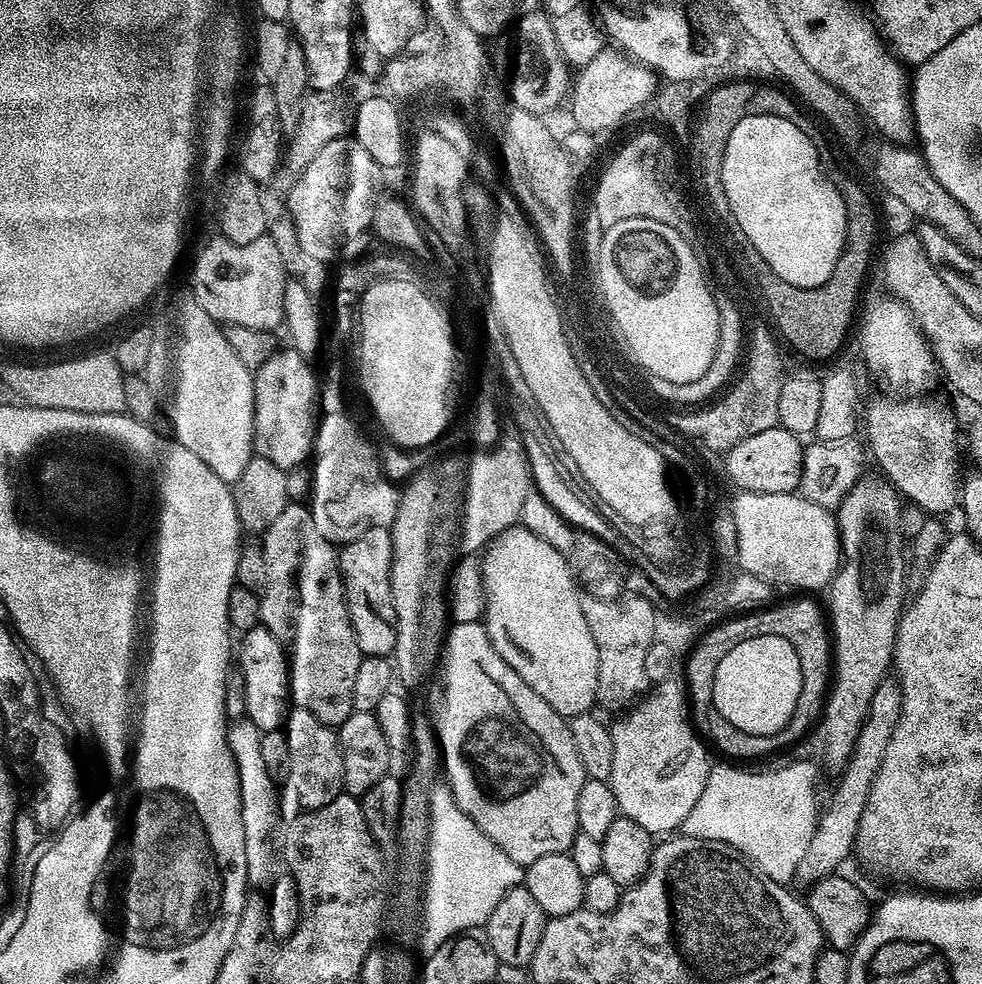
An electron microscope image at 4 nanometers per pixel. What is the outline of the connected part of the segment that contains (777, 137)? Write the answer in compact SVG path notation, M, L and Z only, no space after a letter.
M744 115L742 119L734 126L730 133L729 141L726 142L724 161L722 162L722 185L725 188L726 198L730 198L730 203L736 207L736 217L738 222L752 236L753 242L760 248L760 253L768 261L770 266L776 268L779 276L784 276L785 280L793 284L816 284L822 286L834 274L834 266L840 257L840 251L844 248L844 231L846 230L846 206L842 206L842 194L830 182L830 178L824 173L820 163L818 148L811 138L798 130L792 122L784 118L751 116Z

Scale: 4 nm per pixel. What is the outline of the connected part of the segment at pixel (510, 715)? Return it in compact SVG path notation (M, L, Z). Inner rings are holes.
M453 623L447 629L438 676L439 672L440 693L437 694L432 708L430 707L430 715L432 727L436 730L436 743L440 746L444 779L447 780L452 797L458 802L458 806L478 826L478 830L482 830L482 834L486 834L486 838L490 838L507 856L514 858L514 862L518 862L521 866L538 862L538 858L543 858L545 854L568 852L572 847L576 833L580 831L578 826L578 794L586 779L582 758L578 758L578 746L574 746L569 721L565 717L559 716L554 710L554 706L550 706L550 702L546 702L541 696L534 694L534 690L530 690L530 686L526 686L526 682L516 673L514 666L510 666L506 662L506 658L502 658L502 654L498 654L498 650L492 645L483 623Z

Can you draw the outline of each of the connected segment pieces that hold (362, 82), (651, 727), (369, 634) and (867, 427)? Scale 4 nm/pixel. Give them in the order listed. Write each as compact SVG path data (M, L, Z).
M354 70L338 86L330 90L312 90L302 102L302 115L298 122L298 130L294 130L286 140L286 147L280 158L280 168L273 174L271 180L262 188L262 211L266 218L266 235L272 239L282 258L285 273L300 274L306 263L302 246L298 242L298 230L294 230L294 218L288 208L288 196L292 192L294 182L302 178L302 170L310 166L310 162L320 160L323 152L335 140L351 133L356 127L358 106L366 102L366 98L377 95L378 88L372 85L372 80L366 73Z
M669 678L655 685L643 699L633 703L631 707L621 715L625 715L621 720L619 717L611 726L612 741L614 742L614 766L612 767L612 779L610 783L614 790L614 798L620 807L620 815L630 818L634 822L638 822L638 826L642 826L642 830L646 830L653 834L659 834L659 832L664 832L660 834L672 834L683 825L686 814L690 814L690 810L694 810L694 805L698 802L698 797L702 795L702 789L706 786L706 778L708 777L708 770L710 767L710 759L708 760L709 749L706 747L703 739L700 741L699 738L696 737L696 732L692 729L691 722L688 721L688 700L684 697L684 694L686 695L685 681L683 679L676 679L677 678Z
M387 527L370 528L339 549L340 577L344 580L344 600L348 603L348 617L358 642L358 650L364 656L391 657L396 650L396 615L394 598L390 598L390 574L392 573L392 534Z
M872 400L868 404L868 409L866 409L866 407L865 407L862 412L862 432L863 432L863 430L864 430L865 434L868 435L868 448L869 449L867 448L867 451L870 453L870 456L871 456L870 451L872 451L872 456L874 459L876 459L877 466L881 468L881 469L880 468L877 468L877 469L879 469L879 471L882 473L885 480L889 480L889 482L891 482L891 484L894 485L894 487L896 487L897 492L900 493L901 497L903 497L903 499L905 501L907 501L907 503L909 505L915 506L917 509L919 509L919 511L921 513L927 514L927 512L933 512L933 514L936 516L940 516L943 514L943 512L948 512L951 510L951 508L955 509L957 507L957 504L958 504L958 476L957 476L957 480L956 480L956 462L960 458L960 452L958 449L956 449L956 422L952 418L952 414L948 409L943 408L943 406L940 405L939 402L936 400Z

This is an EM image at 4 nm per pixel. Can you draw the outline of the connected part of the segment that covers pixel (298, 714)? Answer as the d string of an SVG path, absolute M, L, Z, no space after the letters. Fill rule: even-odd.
M293 707L285 720L283 732L290 746L290 772L287 779L301 809L321 808L326 802L334 802L344 792L342 750L337 729L318 722L310 710Z

